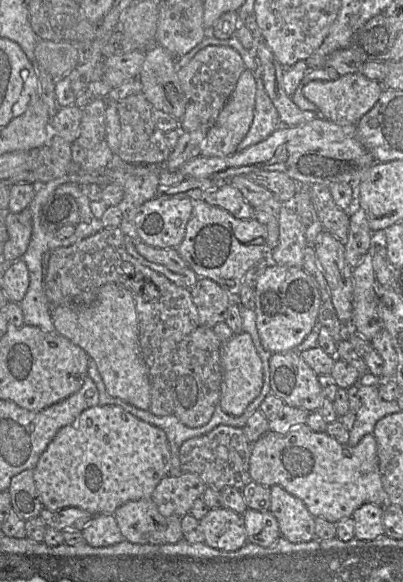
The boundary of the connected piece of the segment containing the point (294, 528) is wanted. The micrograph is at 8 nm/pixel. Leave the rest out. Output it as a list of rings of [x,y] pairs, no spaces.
[[[279,485],[270,489],[269,511],[276,518],[281,536],[293,543],[308,542],[316,537],[315,517],[304,502]]]

